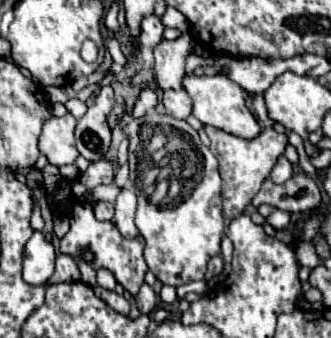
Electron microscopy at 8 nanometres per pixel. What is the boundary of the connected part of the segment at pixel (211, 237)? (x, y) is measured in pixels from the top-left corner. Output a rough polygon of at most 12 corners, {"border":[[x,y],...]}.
{"border":[[216,156],[180,204],[138,192],[150,272],[170,286],[202,280],[224,236]]}

